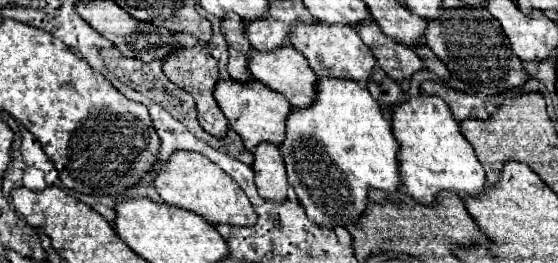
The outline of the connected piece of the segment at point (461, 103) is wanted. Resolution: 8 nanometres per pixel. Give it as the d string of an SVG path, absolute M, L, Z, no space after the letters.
M426 80L422 84L422 90L430 96L440 96L452 110L456 122L464 122L468 118L478 118L478 120L488 120L490 114L486 110L486 104L478 96L470 96L464 92L458 92L450 88L444 82L430 82Z

